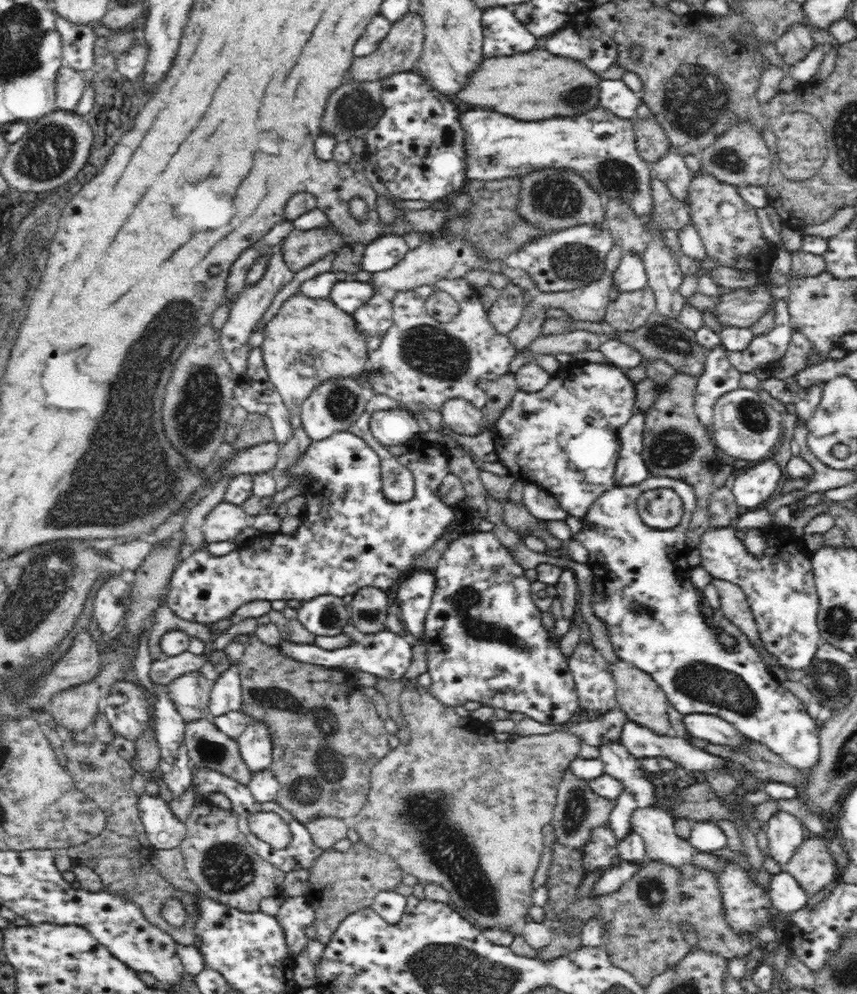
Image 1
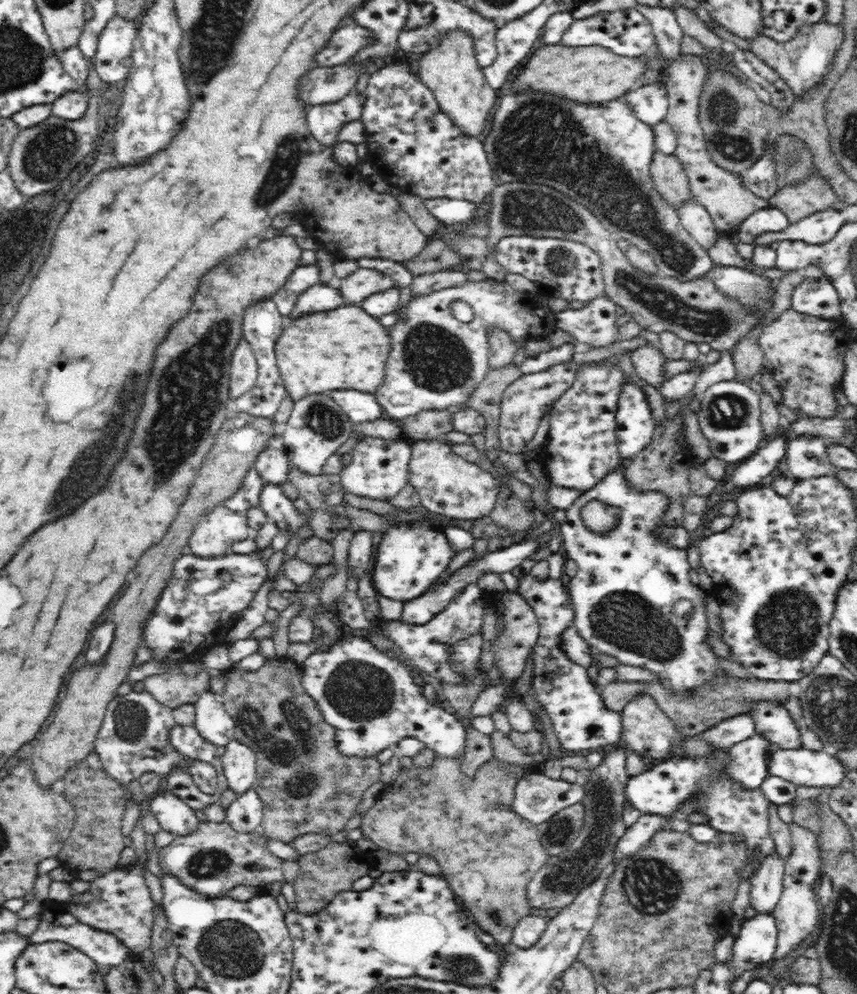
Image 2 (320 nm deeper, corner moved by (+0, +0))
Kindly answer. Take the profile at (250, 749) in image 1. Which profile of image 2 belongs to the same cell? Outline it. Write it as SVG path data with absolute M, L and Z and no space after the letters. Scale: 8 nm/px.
M235 738L221 749L223 772L227 789L235 795L252 789L257 780L256 755L250 747Z

